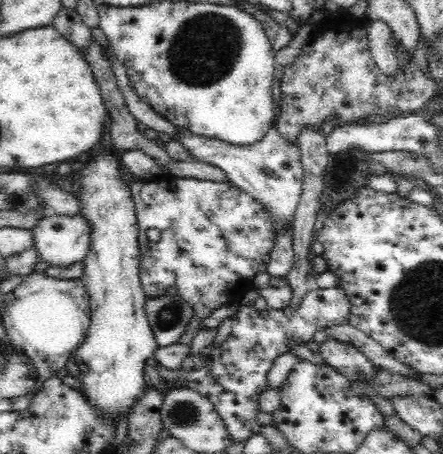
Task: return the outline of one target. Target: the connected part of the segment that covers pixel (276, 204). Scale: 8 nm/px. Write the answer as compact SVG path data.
M272 125L263 139L251 145L233 145L198 136L185 128L181 128L181 130L178 140L186 147L191 159L216 165L225 173L228 182L256 198L268 210L273 218L275 237L281 230L288 230L292 227L304 182L301 150L297 143L281 136L276 125Z

